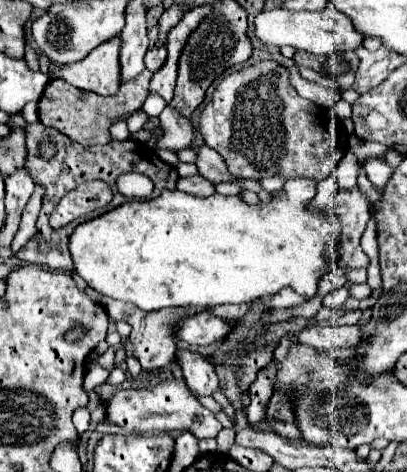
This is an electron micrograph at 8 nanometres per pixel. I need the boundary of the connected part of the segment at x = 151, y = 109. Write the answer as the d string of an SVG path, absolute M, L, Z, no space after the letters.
M151 93L143 103L143 111L147 111L151 117L157 117L165 107L167 107L167 101L159 93Z

